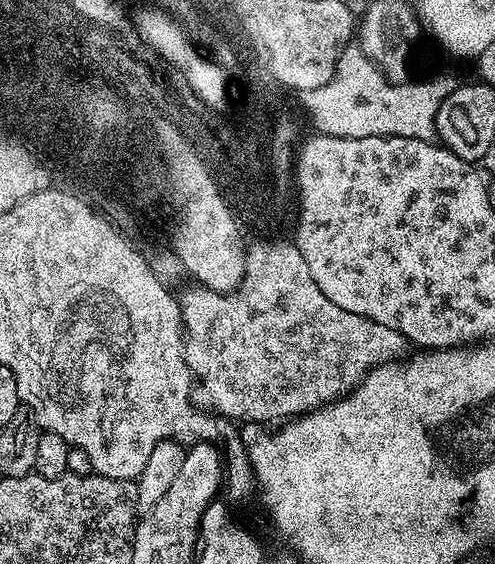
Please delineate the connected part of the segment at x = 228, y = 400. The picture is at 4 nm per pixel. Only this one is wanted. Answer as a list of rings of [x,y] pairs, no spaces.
[[[284,239],[249,242],[244,257],[244,279],[231,293],[192,286],[185,286],[179,292],[178,302],[180,322],[184,325],[184,356],[196,382],[195,406],[225,420],[237,419],[240,425],[268,425],[271,419],[287,421],[335,403],[354,390],[368,372],[405,354],[406,340],[397,331],[370,321],[370,317],[338,309],[338,305],[318,289],[302,253],[295,242],[289,240],[288,243]]]

